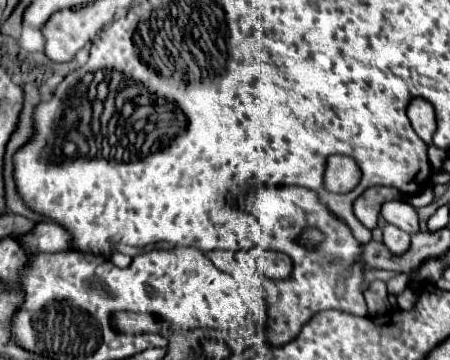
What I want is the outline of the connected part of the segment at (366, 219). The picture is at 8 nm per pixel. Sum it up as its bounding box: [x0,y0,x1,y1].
[355,186,401,228]

